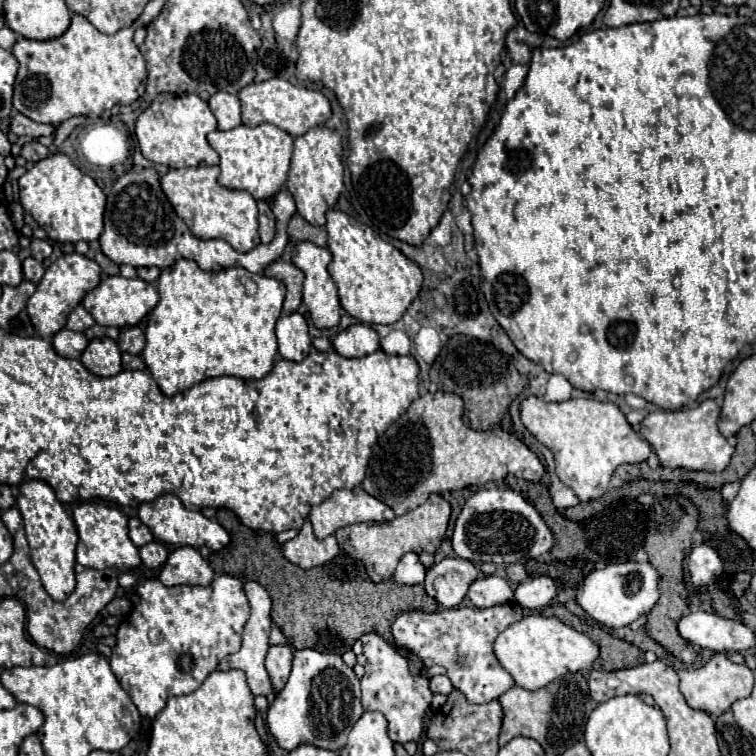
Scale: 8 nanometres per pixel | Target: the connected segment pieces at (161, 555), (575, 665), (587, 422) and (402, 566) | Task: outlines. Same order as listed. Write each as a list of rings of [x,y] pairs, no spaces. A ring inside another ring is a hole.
[[[152,541],[144,547],[140,547],[140,557],[142,557],[142,563],[150,569],[156,569],[160,565],[164,565],[164,561],[168,559],[168,549],[164,543],[160,541]]]
[[[528,615],[496,637],[494,653],[500,665],[514,677],[518,687],[536,691],[548,685],[550,681],[562,677],[564,673],[592,669],[594,661],[600,655],[600,649],[588,635],[578,633],[576,629],[572,629],[556,617]]]
[[[528,397],[522,401],[520,405],[520,413],[522,413],[522,423],[524,427],[540,441],[544,443],[556,461],[556,473],[562,479],[562,483],[566,483],[580,501],[592,501],[592,499],[600,499],[606,493],[606,487],[616,471],[618,465],[622,463],[642,463],[650,457],[652,449],[648,445],[648,441],[644,441],[626,421],[624,413],[618,409],[618,405],[610,403],[610,401],[594,401],[594,399],[568,399],[562,403],[548,403],[540,397]]]
[[[406,553],[394,571],[394,581],[400,585],[418,585],[424,581],[424,573],[426,573],[426,569],[420,563],[418,555]]]

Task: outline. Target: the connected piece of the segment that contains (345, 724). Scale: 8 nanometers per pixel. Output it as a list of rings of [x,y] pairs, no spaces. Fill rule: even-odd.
[[[302,649],[294,651],[290,679],[270,705],[266,723],[272,737],[286,751],[296,749],[302,743],[340,751],[346,745],[352,725],[362,717],[362,713],[360,679],[352,667],[348,667],[340,655]]]

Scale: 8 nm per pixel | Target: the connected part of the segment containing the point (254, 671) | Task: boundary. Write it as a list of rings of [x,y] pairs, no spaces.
[[[248,581],[244,583],[244,593],[250,601],[250,617],[244,625],[244,633],[242,633],[242,647],[238,653],[234,655],[228,655],[224,657],[224,661],[220,661],[218,669],[220,671],[228,671],[228,669],[240,669],[246,673],[246,679],[248,679],[248,687],[254,695],[268,695],[272,693],[272,683],[270,683],[270,677],[268,677],[268,671],[264,667],[264,657],[266,657],[266,651],[270,647],[268,643],[268,635],[270,635],[270,627],[272,627],[272,619],[270,619],[270,597],[266,593],[266,589],[256,583],[256,581]]]

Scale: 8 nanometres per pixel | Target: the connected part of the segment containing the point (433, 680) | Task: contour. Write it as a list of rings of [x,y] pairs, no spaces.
[[[436,675],[436,677],[430,677],[430,689],[434,693],[442,693],[442,695],[450,695],[452,693],[452,683],[446,675]]]

